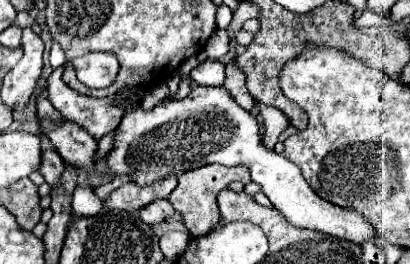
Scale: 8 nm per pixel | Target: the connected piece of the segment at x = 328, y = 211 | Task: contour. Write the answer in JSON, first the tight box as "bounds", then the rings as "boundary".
{"bounds":[104,86,374,244],"boundary":[[[194,86],[184,100],[164,100],[148,112],[142,108],[126,112],[116,128],[114,148],[108,152],[104,174],[114,178],[132,176],[130,182],[144,188],[164,176],[180,176],[214,162],[224,166],[246,164],[250,168],[252,182],[260,184],[272,206],[294,226],[324,232],[356,244],[364,244],[368,240],[374,242],[374,226],[364,216],[354,210],[328,204],[302,178],[296,164],[280,154],[268,154],[260,142],[256,118],[238,106],[224,86]]]}

